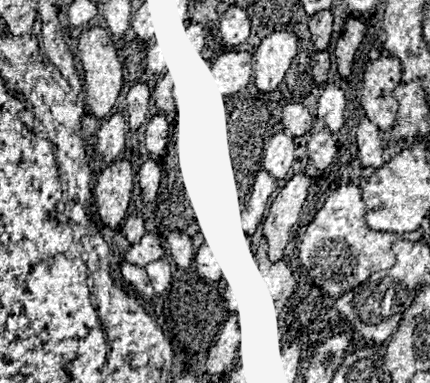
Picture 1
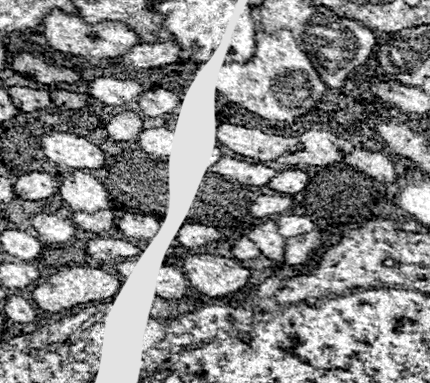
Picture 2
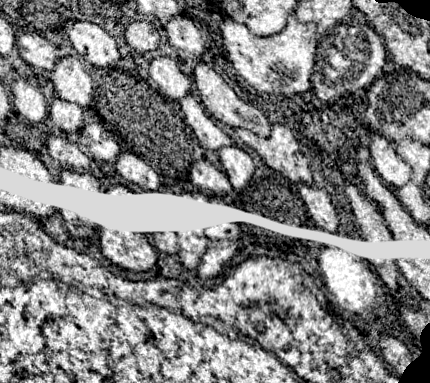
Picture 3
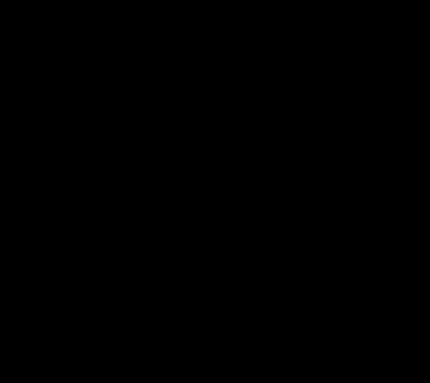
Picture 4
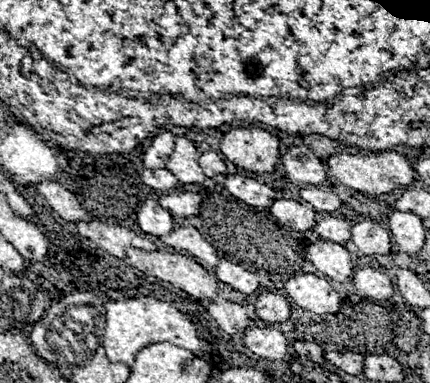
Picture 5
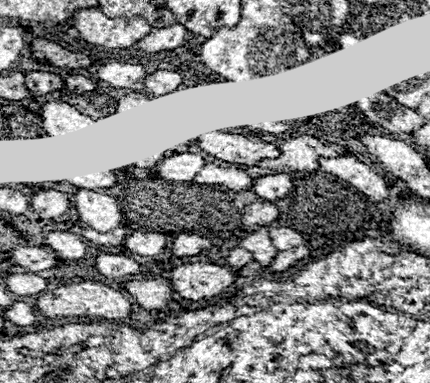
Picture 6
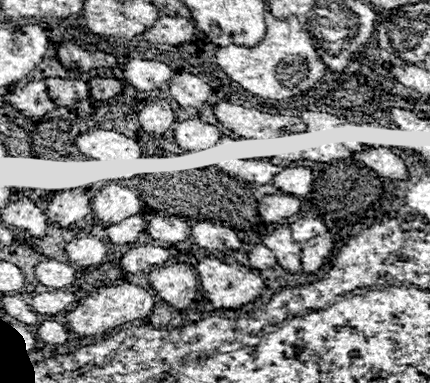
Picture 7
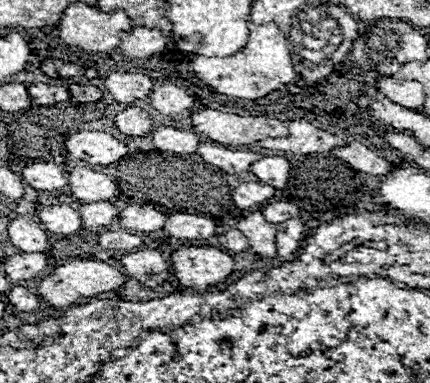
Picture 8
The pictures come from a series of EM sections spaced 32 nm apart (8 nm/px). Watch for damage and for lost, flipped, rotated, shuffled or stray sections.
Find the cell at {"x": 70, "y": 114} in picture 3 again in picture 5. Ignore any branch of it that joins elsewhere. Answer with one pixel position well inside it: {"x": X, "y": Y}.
{"x": 336, "y": 229}

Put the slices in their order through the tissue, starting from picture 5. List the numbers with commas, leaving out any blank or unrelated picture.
5, 8, 3, 7, 2, 1, 6

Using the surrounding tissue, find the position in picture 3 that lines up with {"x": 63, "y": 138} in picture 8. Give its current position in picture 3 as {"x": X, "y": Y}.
{"x": 73, "y": 24}

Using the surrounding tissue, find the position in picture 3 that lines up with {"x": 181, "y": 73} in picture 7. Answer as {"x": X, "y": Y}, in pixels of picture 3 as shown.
{"x": 184, "y": 16}

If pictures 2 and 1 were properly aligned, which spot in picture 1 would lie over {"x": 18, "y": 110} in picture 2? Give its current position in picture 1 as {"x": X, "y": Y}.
{"x": 310, "y": 17}

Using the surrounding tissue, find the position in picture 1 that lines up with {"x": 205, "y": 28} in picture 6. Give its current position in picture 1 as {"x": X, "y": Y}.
{"x": 372, "y": 192}

